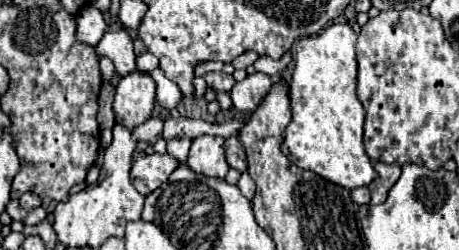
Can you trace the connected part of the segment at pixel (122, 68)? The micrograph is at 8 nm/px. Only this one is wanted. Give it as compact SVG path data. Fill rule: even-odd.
M126 29L108 31L100 39L96 53L100 57L112 59L114 65L116 65L116 73L120 77L126 77L128 73L134 73L138 69L136 67L136 55L134 55L134 49L132 49L132 39L130 39Z

